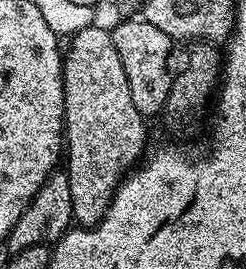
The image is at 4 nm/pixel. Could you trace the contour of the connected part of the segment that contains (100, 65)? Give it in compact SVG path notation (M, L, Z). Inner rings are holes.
M95 24L84 28L80 32L76 32L69 39L70 47L67 45L64 50L62 59L62 83L64 84L64 173L68 176L68 184L72 188L72 212L74 213L74 222L79 227L94 226L104 216L104 212L108 208L108 204L114 199L114 193L118 190L118 185L122 183L122 179L135 169L143 161L144 155L147 153L148 145L146 146L146 126L147 119L140 116L140 112L136 110L132 104L131 89L128 86L128 76L125 75L124 67L120 62L120 55L116 50L116 44L112 44L112 36L110 30L104 28L101 30L101 25Z

